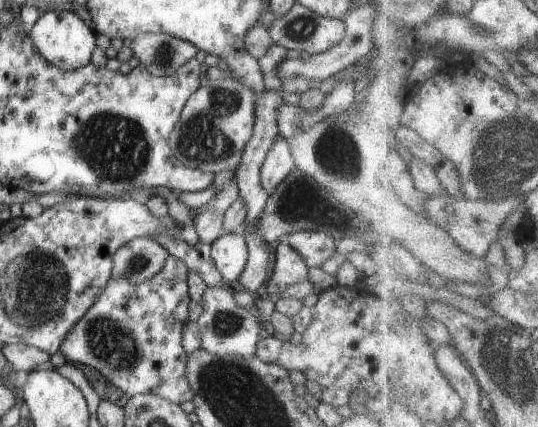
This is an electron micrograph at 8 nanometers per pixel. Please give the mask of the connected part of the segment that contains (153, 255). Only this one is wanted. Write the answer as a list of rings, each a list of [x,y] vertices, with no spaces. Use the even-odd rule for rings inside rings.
[[[150,236],[132,239],[114,253],[112,276],[114,278],[125,278],[132,284],[149,281],[154,279],[156,273],[165,266],[168,256],[170,256],[170,253]]]

